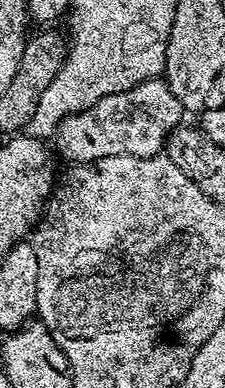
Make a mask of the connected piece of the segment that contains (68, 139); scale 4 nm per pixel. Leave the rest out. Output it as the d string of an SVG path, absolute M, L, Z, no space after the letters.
M153 77L134 89L107 95L91 108L64 117L55 134L55 149L78 165L119 155L156 157L166 148L170 135L182 124L181 116L186 113L169 89L168 82Z

